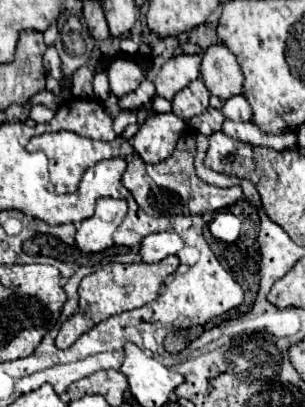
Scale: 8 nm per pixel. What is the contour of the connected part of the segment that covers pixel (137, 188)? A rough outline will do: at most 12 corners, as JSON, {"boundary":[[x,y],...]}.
{"boundary":[[196,131],[146,165],[126,143],[124,187],[152,217],[214,213],[242,189],[194,171]]}

